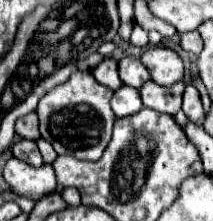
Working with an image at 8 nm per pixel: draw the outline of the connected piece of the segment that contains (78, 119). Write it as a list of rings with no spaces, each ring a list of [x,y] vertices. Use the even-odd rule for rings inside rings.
[[[74,71],[64,85],[58,85],[50,93],[46,93],[38,103],[36,113],[40,117],[42,139],[46,139],[58,155],[72,155],[78,159],[96,161],[104,153],[112,137],[112,125],[116,121],[110,109],[110,97],[112,91],[100,85],[92,77],[92,73]]]

